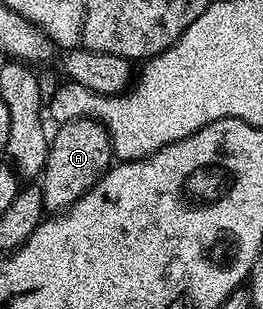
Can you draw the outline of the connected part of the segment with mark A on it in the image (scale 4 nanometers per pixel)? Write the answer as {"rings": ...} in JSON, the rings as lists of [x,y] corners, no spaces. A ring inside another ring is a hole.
{"rings":[[[75,119],[59,124],[55,129],[56,135],[54,131],[48,144],[46,165],[38,183],[43,210],[48,213],[59,213],[77,203],[114,163],[108,131],[97,119]]]}

